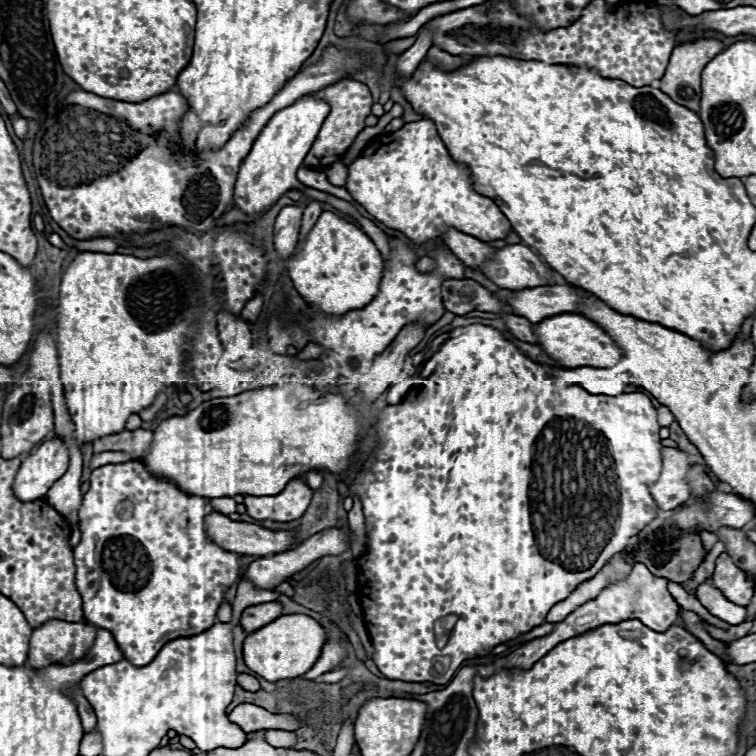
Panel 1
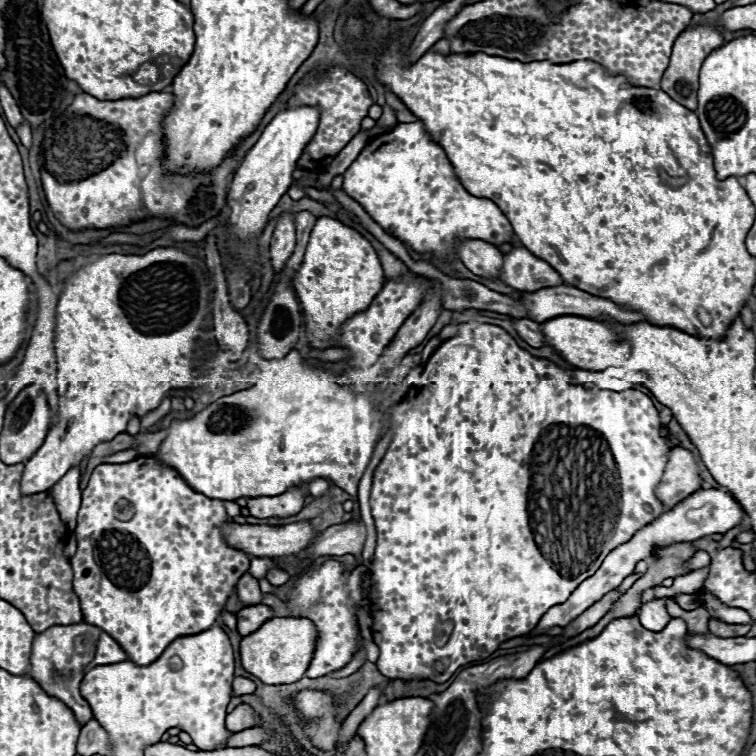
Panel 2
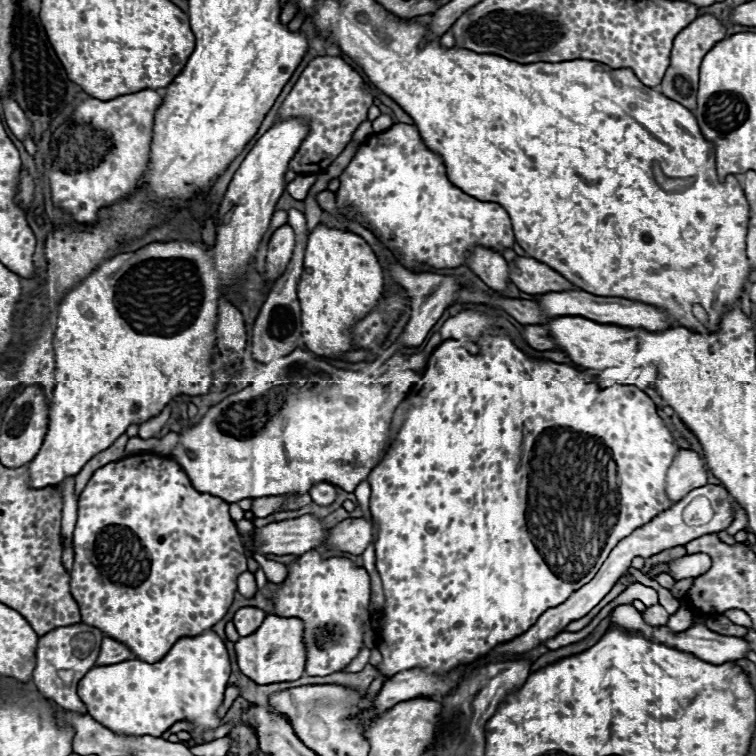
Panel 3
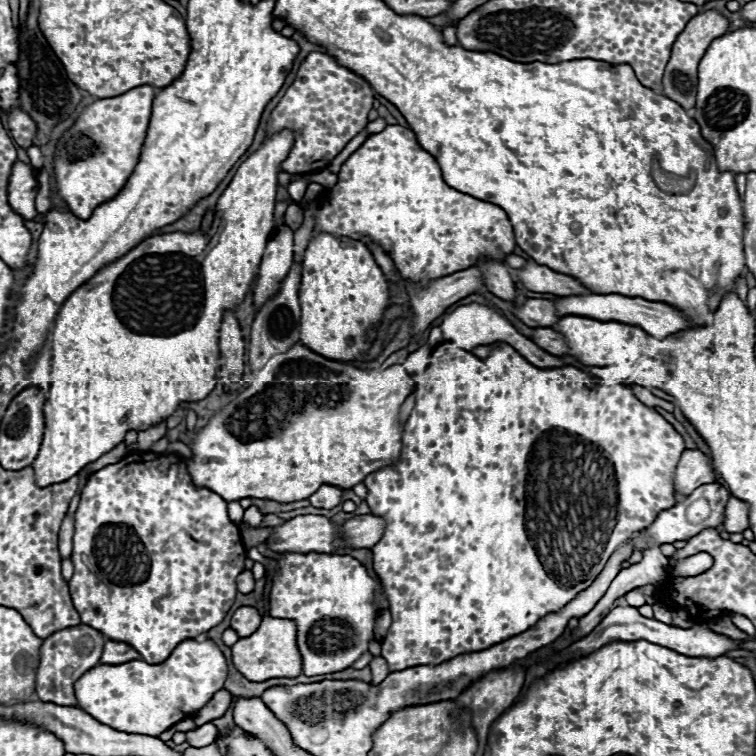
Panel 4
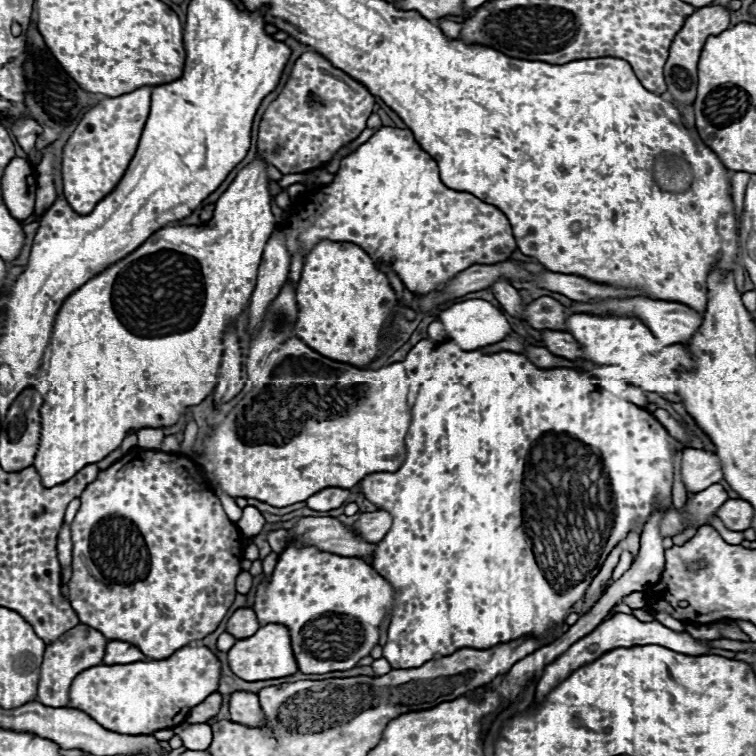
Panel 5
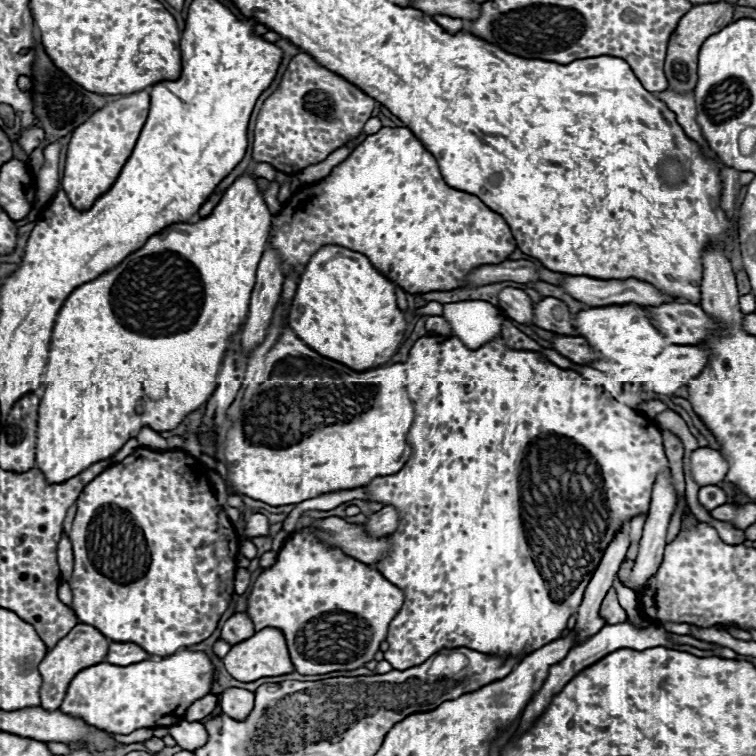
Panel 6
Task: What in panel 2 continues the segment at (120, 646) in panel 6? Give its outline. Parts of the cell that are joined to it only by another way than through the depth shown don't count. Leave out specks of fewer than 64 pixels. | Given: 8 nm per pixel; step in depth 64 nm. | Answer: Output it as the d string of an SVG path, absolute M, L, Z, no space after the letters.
M102 632L100 640L98 640L96 656L86 668L90 670L90 668L96 668L96 666L104 666L104 664L116 664L116 662L124 662L126 658L128 658L126 652L106 632Z

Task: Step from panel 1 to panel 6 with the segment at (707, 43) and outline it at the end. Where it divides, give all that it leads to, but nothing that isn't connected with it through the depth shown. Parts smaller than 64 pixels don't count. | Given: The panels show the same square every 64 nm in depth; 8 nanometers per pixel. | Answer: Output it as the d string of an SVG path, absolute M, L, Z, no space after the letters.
M712 2L712 4L692 6L692 10L680 18L678 28L676 28L674 34L670 36L668 54L666 54L666 64L664 64L664 72L666 72L666 78L668 78L668 86L670 86L670 88L676 88L676 92L694 92L694 88L696 88L698 50L700 50L702 42L704 42L708 36L720 32L722 28L726 28L726 26L732 22L732 14L734 14L734 4Z

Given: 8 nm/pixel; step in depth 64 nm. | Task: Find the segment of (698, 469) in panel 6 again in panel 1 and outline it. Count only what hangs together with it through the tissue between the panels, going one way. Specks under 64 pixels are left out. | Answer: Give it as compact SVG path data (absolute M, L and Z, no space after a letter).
M662 448L662 472L658 480L648 484L648 490L660 510L674 510L690 498L686 472L688 456L676 448Z

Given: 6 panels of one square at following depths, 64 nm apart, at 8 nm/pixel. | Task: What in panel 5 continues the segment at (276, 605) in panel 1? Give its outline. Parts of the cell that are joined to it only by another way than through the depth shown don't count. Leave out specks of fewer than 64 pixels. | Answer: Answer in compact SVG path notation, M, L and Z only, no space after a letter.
M238 608L226 624L226 632L230 632L238 640L244 636L252 636L252 632L256 632L256 628L260 628L260 624L258 624L252 608Z

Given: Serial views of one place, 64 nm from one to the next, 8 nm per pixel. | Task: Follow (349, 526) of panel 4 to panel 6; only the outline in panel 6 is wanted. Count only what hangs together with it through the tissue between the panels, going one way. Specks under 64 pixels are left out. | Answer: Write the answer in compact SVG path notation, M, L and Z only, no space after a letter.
M384 506L382 510L374 512L372 516L368 516L368 520L362 524L362 528L366 530L368 536L376 536L376 538L382 538L382 536L388 536L396 530L398 526L398 514L394 508L390 506Z

